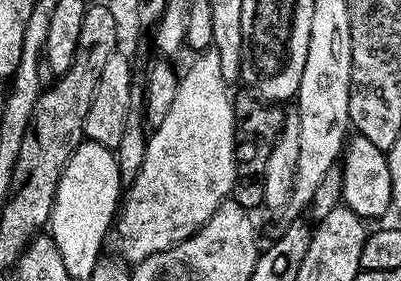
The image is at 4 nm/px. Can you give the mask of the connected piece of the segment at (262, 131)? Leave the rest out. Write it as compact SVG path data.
M249 91L241 92L235 92L232 97L234 120L237 122L234 157L238 161L238 180L234 182L232 200L240 203L240 207L247 211L254 211L257 205L261 206L264 202L264 167L278 133L282 130L284 109L281 104L267 103Z

